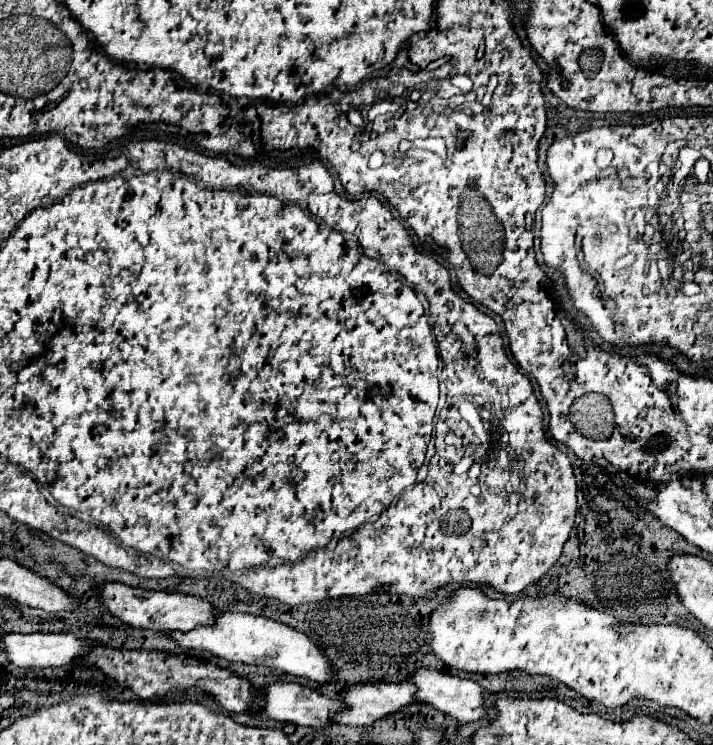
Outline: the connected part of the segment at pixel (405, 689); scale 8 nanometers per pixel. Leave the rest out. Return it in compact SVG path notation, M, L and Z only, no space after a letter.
M411 682L353 684L345 690L345 708L339 710L339 714L333 714L331 720L347 726L367 726L411 704L413 696L415 686Z

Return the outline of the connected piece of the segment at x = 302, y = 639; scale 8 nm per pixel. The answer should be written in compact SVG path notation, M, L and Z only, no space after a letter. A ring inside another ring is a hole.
M225 612L215 616L215 626L197 626L195 630L189 630L187 634L179 634L179 630L167 632L167 638L177 642L181 648L205 650L227 662L243 662L251 666L277 668L279 672L285 672L291 676L303 676L319 684L329 682L333 678L333 670L327 658L321 656L317 646L305 634L281 622L261 618L261 616Z

